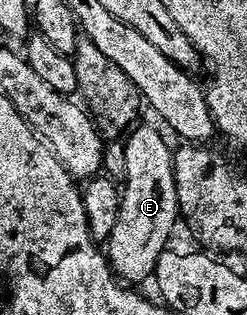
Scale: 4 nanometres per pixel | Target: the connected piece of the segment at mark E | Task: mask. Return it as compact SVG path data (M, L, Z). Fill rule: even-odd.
M140 123L126 133L127 140L122 141L123 146L123 179L119 193L119 213L115 219L113 230L107 235L105 241L105 255L112 272L123 282L143 280L155 271L155 263L164 255L166 240L176 231L175 220L180 219L177 190L175 189L175 169L173 165L173 148L163 141L163 136L155 128Z

